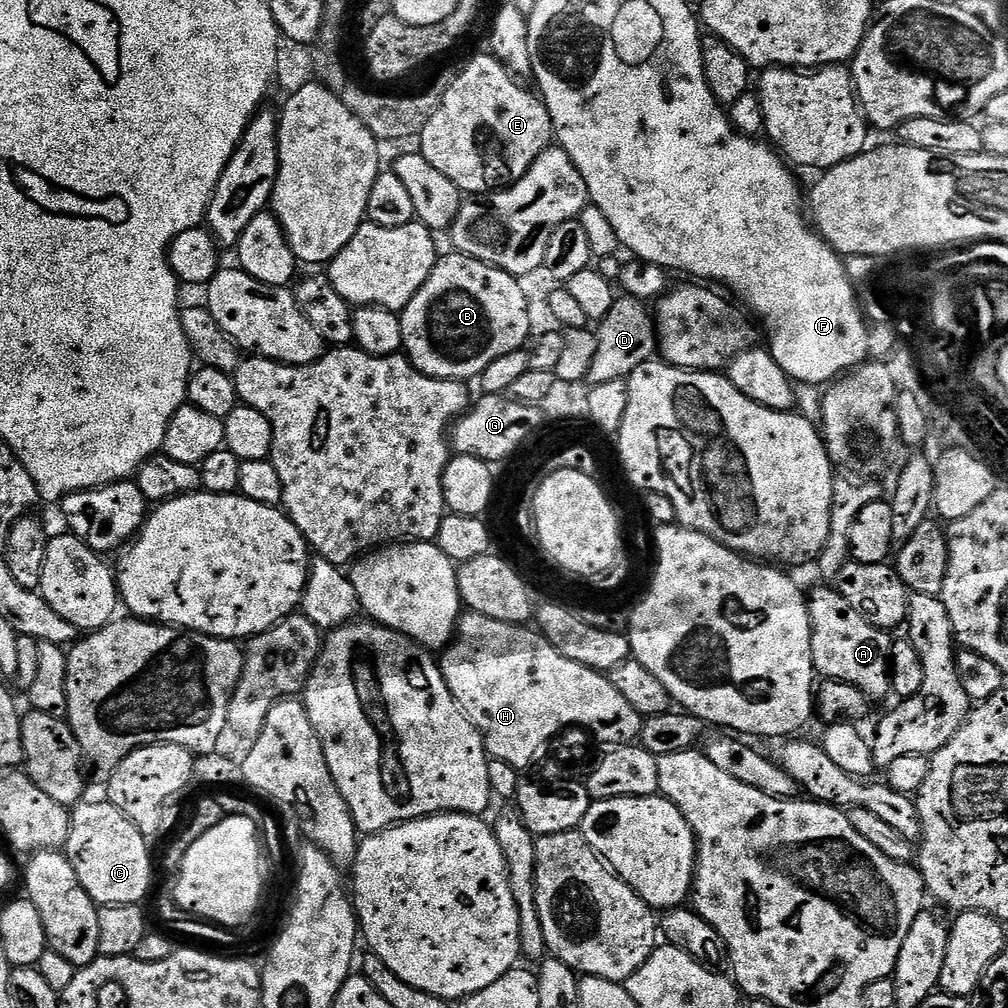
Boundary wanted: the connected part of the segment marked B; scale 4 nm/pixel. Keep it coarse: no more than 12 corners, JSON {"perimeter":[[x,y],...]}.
{"perimeter":[[437,259],[399,313],[422,374],[472,382],[529,343],[517,277]]}

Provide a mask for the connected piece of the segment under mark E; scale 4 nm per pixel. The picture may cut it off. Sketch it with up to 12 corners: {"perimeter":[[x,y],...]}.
{"perimeter":[[490,54],[418,137],[464,194],[521,180],[553,143],[535,91]]}

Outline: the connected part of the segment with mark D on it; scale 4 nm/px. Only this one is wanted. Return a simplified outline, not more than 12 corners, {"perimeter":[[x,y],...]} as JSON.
{"perimeter":[[621,295],[599,321],[589,385],[625,379],[658,348],[645,301]]}

